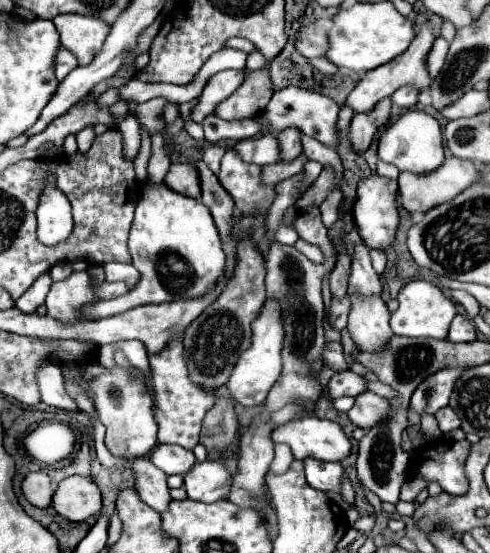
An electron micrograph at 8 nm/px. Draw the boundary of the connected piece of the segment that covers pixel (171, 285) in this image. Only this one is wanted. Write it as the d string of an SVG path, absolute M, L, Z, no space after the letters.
M145 183L143 195L135 207L129 251L133 265L141 273L137 287L117 299L87 303L81 311L83 319L111 317L135 305L201 297L223 277L225 271L225 253L221 249L221 239L209 209L199 199L191 199L187 195L175 193L173 189L167 189L165 183Z

